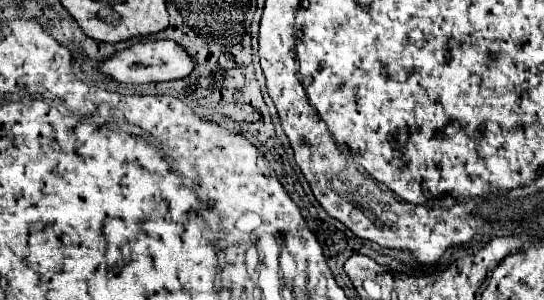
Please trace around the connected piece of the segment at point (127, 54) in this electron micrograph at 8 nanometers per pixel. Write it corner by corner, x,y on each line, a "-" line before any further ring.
141,41
127,49
113,53
107,61
97,65
99,73
107,75
109,79
113,79
117,83
135,83
135,85
183,79
193,71
193,67
195,67
193,57
183,53
183,49
179,45
175,45
173,41

